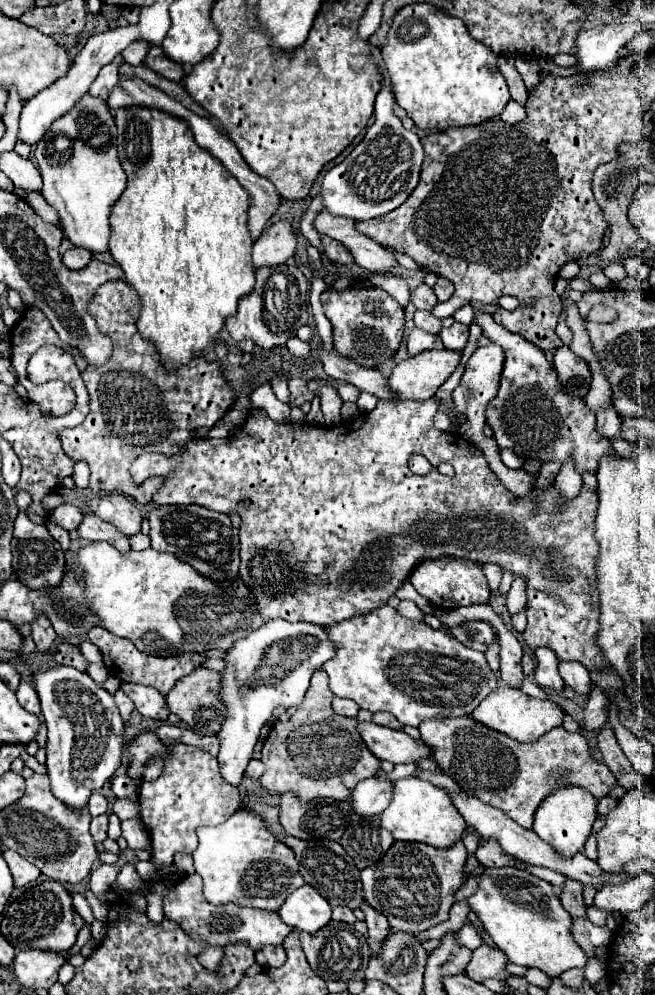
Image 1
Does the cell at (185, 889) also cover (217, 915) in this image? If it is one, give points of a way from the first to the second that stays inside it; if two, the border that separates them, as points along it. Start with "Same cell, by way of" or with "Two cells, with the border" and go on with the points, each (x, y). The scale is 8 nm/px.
Same cell, by way of (189, 899), (210, 908)

